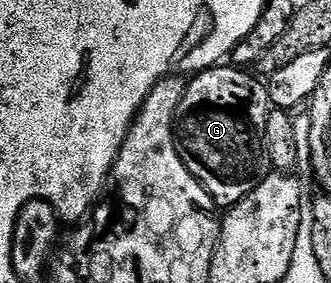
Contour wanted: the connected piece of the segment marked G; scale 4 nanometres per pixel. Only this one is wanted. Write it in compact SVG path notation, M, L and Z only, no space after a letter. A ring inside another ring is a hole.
M218 65L208 71L199 71L192 76L189 88L177 103L175 138L177 152L190 173L207 189L218 208L228 209L243 201L266 178L264 171L267 148L263 142L267 103L263 98L262 84L249 83L244 70L233 65Z

